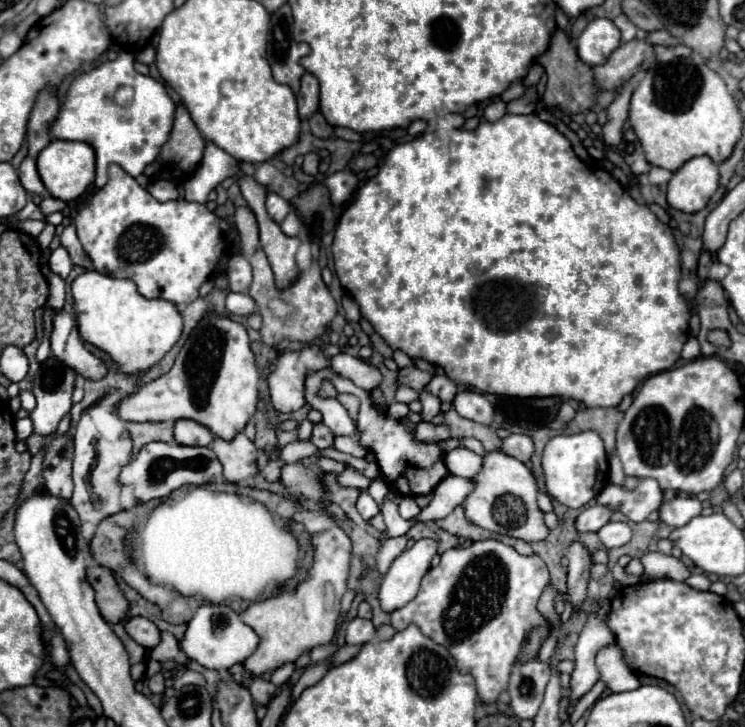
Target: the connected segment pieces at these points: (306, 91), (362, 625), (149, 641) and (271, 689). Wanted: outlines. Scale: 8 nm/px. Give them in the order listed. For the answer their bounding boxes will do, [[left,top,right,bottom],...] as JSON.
[[297,72,319,120],[347,618,375,644],[125,618,161,650],[243,672,277,706]]

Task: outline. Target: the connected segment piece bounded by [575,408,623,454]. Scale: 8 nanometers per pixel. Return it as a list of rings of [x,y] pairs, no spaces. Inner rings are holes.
[[[585,408],[575,416],[575,424],[579,430],[595,430],[605,442],[607,454],[615,450],[615,428],[621,420],[623,412],[619,408]]]

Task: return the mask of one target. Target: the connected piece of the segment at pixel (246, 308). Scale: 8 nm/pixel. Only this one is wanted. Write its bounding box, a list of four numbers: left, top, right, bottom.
[225,292,255,316]

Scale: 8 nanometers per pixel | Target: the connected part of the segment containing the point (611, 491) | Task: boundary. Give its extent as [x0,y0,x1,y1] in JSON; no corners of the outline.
[597,478,663,522]

